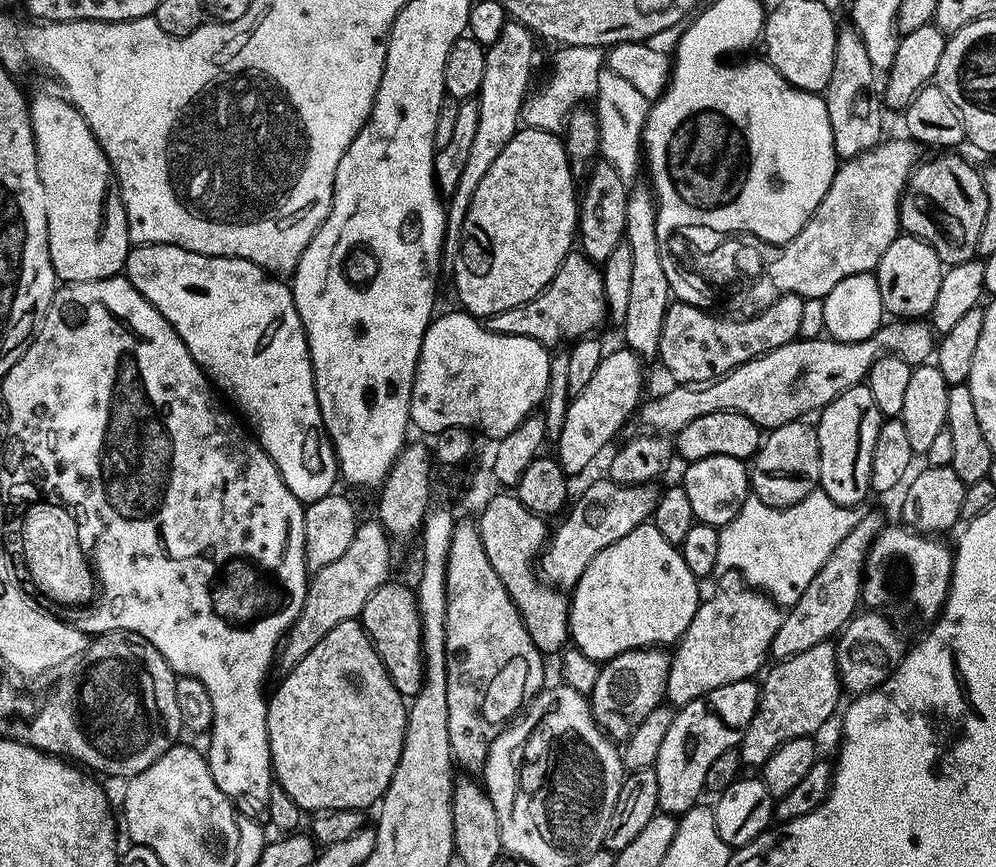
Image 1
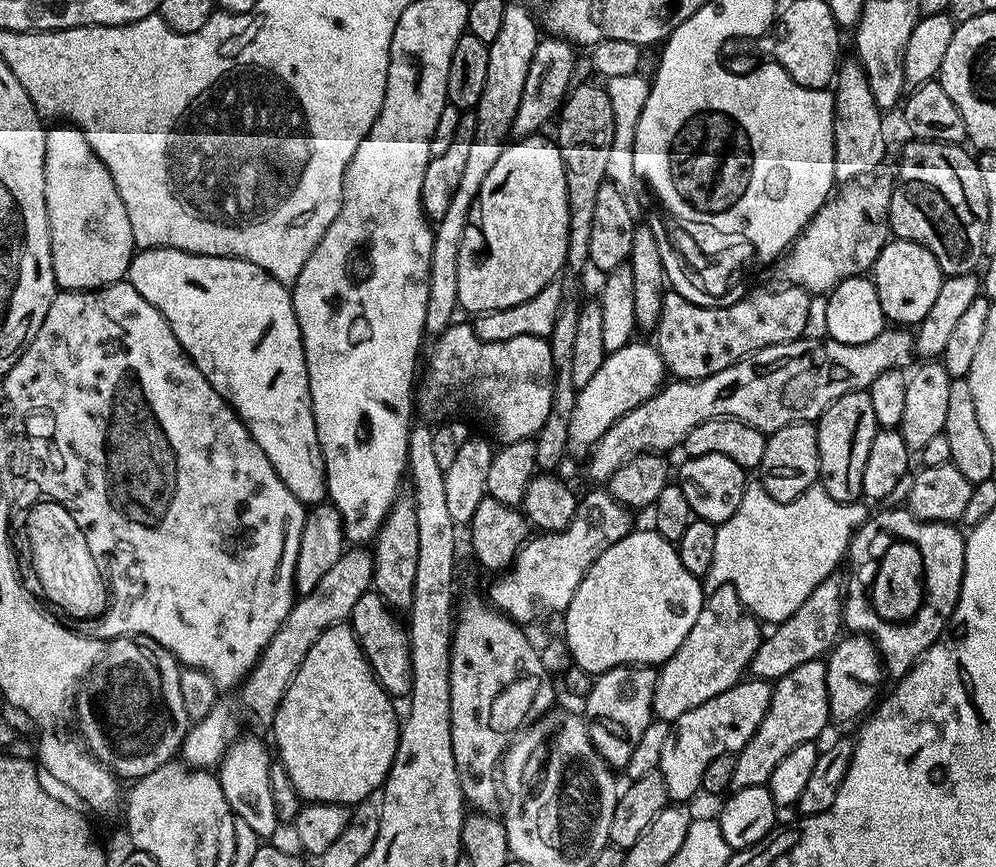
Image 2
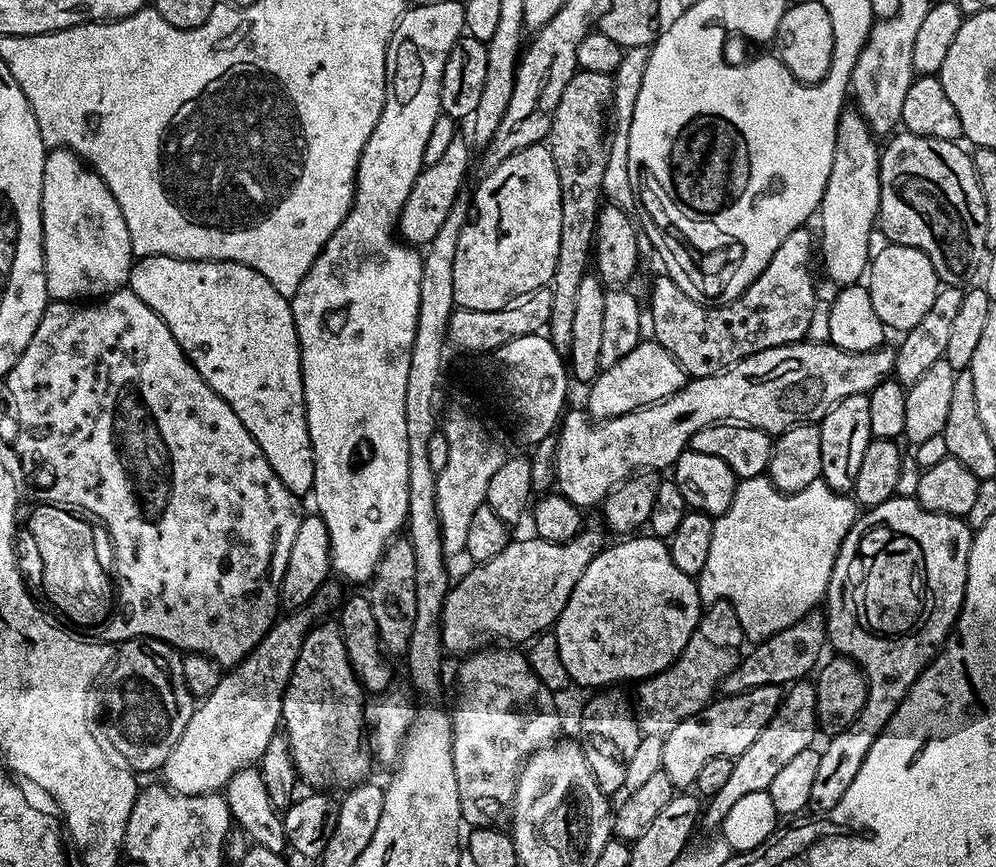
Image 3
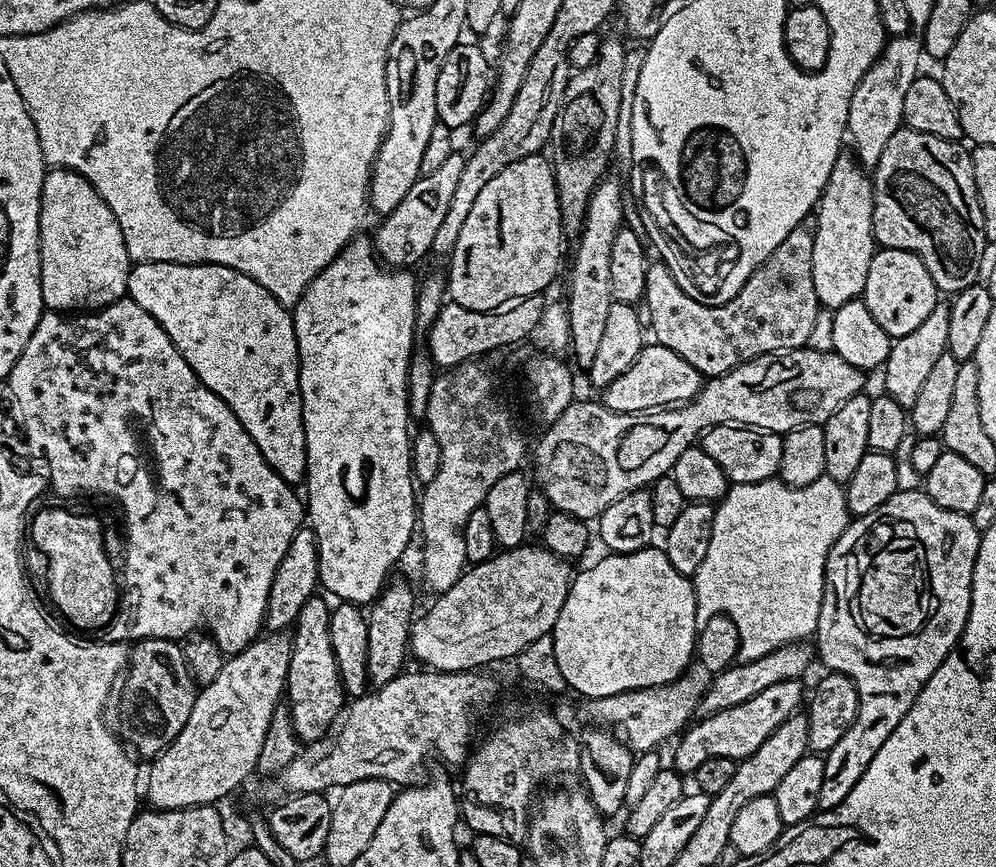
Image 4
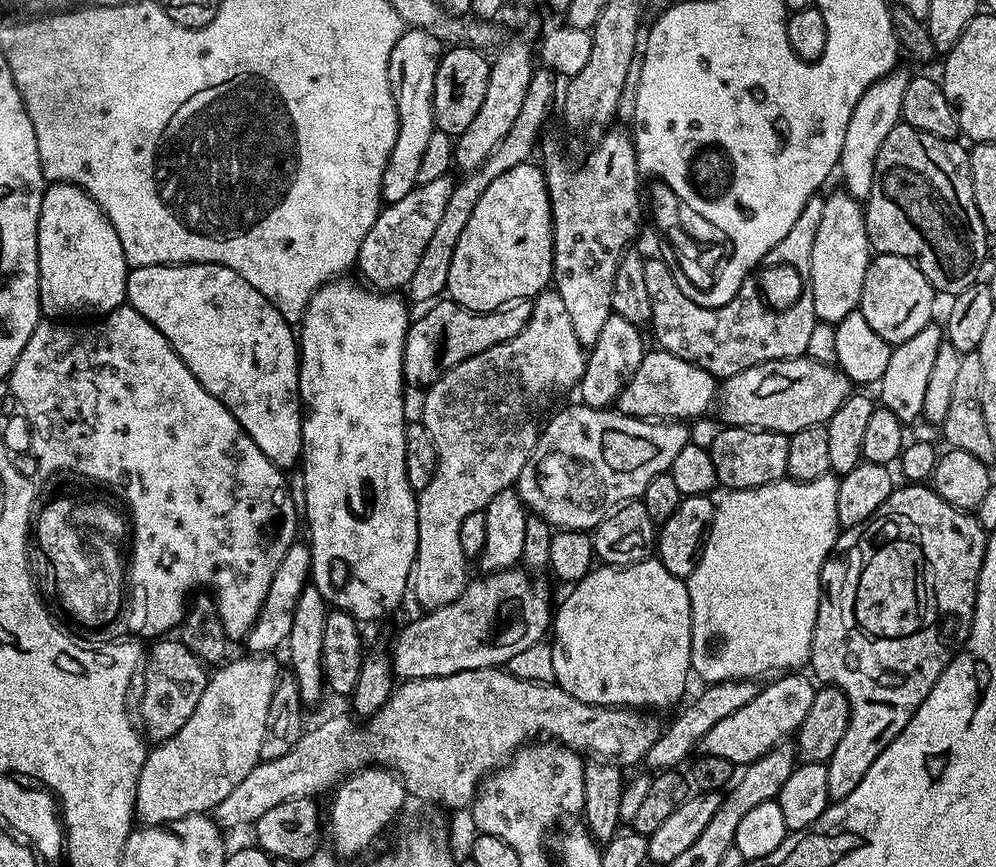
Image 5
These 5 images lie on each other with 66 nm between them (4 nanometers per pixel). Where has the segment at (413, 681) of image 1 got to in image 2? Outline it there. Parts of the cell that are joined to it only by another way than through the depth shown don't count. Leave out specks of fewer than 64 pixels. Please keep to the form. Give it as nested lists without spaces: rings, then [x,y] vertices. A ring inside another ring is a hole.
[[[369,590],[363,592],[354,602],[354,608],[350,617],[350,627],[360,643],[365,659],[368,660],[372,673],[376,680],[389,696],[399,698],[407,697],[412,691],[412,667],[410,666],[410,646],[408,645],[408,633],[405,625],[396,621],[397,613],[389,608],[388,604],[375,592]]]

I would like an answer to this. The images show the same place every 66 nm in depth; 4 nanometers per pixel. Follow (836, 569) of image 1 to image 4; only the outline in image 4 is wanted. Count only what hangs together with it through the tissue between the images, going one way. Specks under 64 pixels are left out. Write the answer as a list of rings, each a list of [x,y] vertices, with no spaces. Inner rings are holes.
[[[798,640],[794,644],[783,644],[770,654],[766,654],[757,660],[736,662],[715,673],[712,681],[708,683],[708,689],[702,694],[702,698],[696,707],[696,716],[703,718],[713,716],[722,710],[730,710],[730,706],[738,706],[741,702],[747,702],[754,698],[754,694],[762,694],[770,686],[778,686],[787,680],[800,680],[803,672],[814,664],[814,648],[808,640]]]

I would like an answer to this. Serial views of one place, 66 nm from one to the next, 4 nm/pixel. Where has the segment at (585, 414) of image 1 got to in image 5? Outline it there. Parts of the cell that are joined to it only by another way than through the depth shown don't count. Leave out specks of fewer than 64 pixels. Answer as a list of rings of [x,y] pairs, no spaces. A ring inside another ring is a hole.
[[[663,350],[645,351],[642,362],[617,398],[615,407],[626,416],[657,422],[692,422],[718,400],[718,380],[706,370]]]

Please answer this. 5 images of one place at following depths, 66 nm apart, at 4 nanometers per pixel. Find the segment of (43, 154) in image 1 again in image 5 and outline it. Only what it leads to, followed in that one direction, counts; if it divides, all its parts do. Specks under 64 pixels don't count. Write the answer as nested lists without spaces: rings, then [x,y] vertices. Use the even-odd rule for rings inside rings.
[[[49,183],[45,187],[38,214],[38,290],[41,313],[48,318],[103,318],[125,303],[129,271],[126,254],[122,254],[122,242],[118,242],[118,230],[114,230],[110,218],[98,206],[98,202],[94,202],[90,194],[73,184]]]

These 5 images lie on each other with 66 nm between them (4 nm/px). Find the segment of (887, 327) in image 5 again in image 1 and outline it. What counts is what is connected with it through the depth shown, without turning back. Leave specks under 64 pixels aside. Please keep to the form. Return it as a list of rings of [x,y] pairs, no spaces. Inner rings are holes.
[[[897,235],[896,240],[886,246],[886,254],[882,254],[880,263],[874,269],[885,313],[896,318],[927,317],[934,306],[934,298],[938,298],[944,269],[945,265],[941,264],[938,254],[929,244],[916,236]]]

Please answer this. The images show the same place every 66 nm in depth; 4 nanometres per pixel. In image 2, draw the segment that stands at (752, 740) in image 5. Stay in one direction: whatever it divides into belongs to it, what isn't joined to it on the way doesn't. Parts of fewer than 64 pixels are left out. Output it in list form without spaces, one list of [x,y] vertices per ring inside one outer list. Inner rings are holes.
[[[744,678],[741,679],[739,684],[730,686],[730,690],[722,690],[722,694],[702,702],[702,706],[694,706],[686,714],[682,714],[682,718],[674,721],[666,738],[666,746],[662,750],[662,758],[658,769],[666,782],[669,801],[691,801],[691,796],[696,791],[697,793],[701,791],[704,775],[706,774],[706,766],[710,765],[710,762],[720,755],[735,754],[740,751],[742,746],[746,746],[746,742],[750,742],[754,730],[758,730],[762,718],[766,718],[766,710],[770,706],[771,701],[772,684],[769,681]]]

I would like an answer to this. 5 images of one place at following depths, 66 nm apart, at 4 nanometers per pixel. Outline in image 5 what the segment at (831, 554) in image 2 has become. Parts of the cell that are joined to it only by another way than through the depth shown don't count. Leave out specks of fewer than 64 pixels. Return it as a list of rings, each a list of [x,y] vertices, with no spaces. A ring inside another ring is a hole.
[[[829,474],[813,480],[793,480],[785,478],[775,480],[766,486],[757,488],[737,488],[729,491],[723,501],[717,503],[716,513],[712,529],[708,535],[706,546],[702,550],[702,558],[698,562],[692,575],[687,577],[686,583],[690,594],[690,610],[692,611],[692,672],[704,679],[705,685],[726,682],[727,680],[751,680],[761,678],[767,672],[771,674],[784,674],[789,670],[800,670],[809,663],[812,655],[812,639],[814,638],[814,626],[818,618],[818,606],[820,605],[822,589],[820,586],[820,571],[828,561],[832,547],[836,545],[836,538],[842,529],[838,522],[838,486],[839,479]],[[720,639],[720,645],[715,648],[712,643]]]

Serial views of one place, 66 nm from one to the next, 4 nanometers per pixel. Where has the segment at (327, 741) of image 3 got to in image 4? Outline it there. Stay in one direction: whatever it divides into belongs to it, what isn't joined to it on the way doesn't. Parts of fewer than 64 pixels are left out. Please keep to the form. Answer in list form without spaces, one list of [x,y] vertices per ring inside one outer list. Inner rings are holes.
[[[323,595],[311,596],[306,606],[302,606],[302,614],[298,614],[291,633],[292,653],[286,703],[292,711],[294,730],[304,742],[321,740],[346,703],[346,693],[338,674],[338,662],[334,662],[334,646],[330,646],[330,604],[327,602]]]

